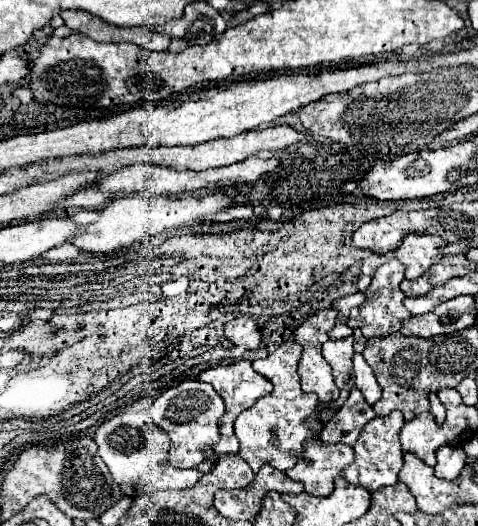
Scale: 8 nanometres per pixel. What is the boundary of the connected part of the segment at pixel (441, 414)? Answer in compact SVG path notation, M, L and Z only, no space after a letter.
M437 394L429 396L429 402L431 402L431 414L435 416L437 424L443 424L443 422L445 422L445 406L439 402Z

